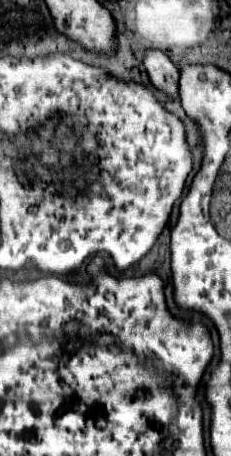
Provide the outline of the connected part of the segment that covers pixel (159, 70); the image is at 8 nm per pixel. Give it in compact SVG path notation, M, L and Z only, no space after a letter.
M157 49L145 53L145 69L149 73L151 83L163 91L169 99L179 99L179 69L177 65Z

